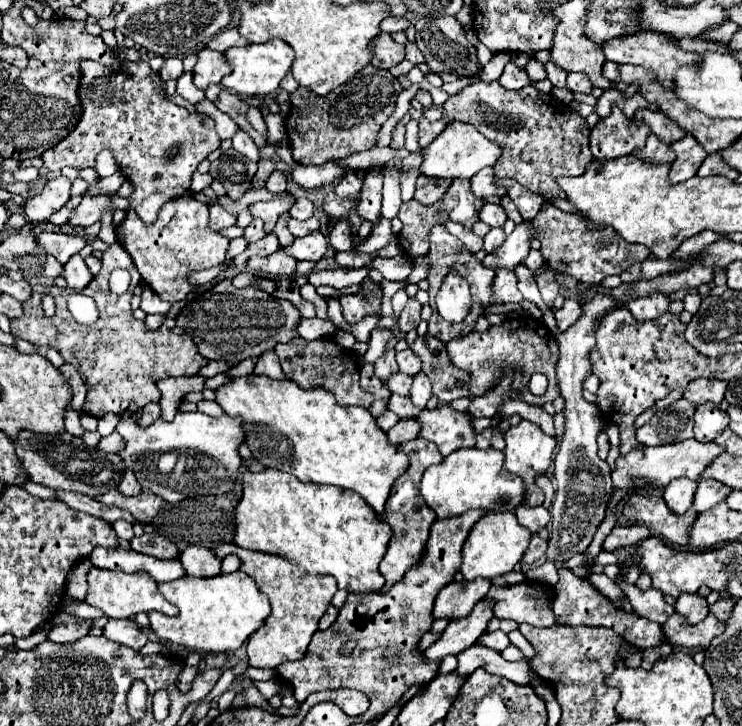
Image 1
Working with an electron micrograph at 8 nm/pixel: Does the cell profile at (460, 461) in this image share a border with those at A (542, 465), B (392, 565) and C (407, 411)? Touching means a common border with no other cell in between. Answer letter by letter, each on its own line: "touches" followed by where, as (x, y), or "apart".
A: touches (511, 472)
B: touches (421, 492)
C: apart

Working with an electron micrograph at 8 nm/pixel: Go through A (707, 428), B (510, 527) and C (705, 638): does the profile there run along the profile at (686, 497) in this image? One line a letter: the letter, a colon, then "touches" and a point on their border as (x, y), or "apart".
A: apart
B: apart
C: apart

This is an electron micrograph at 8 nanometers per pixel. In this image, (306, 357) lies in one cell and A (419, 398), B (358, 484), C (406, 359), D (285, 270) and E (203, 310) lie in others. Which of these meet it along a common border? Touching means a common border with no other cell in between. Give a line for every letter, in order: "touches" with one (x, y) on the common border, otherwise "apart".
A: apart
B: touches (327, 391)
C: apart
D: apart
E: touches (286, 341)

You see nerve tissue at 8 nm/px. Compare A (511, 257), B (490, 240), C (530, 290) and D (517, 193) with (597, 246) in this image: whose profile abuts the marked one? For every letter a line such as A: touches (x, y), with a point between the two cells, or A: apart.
A: touches (533, 227)
B: apart
C: touches (540, 291)
D: touches (538, 211)

